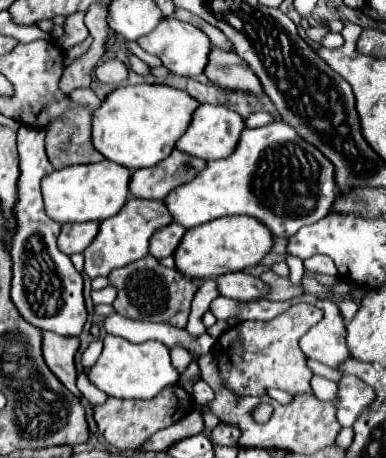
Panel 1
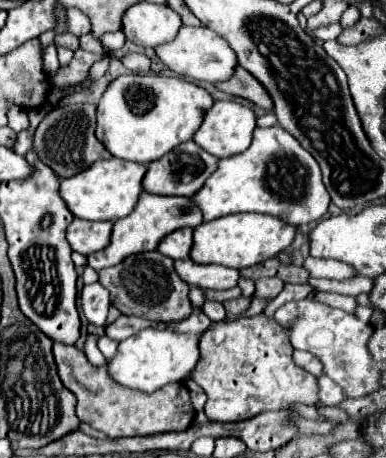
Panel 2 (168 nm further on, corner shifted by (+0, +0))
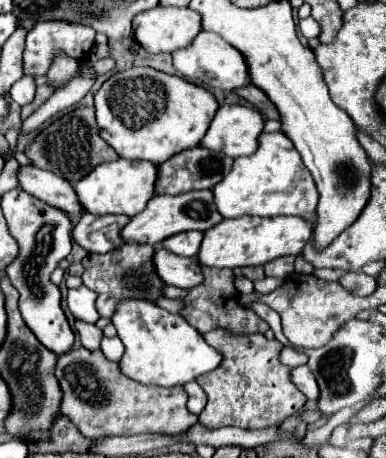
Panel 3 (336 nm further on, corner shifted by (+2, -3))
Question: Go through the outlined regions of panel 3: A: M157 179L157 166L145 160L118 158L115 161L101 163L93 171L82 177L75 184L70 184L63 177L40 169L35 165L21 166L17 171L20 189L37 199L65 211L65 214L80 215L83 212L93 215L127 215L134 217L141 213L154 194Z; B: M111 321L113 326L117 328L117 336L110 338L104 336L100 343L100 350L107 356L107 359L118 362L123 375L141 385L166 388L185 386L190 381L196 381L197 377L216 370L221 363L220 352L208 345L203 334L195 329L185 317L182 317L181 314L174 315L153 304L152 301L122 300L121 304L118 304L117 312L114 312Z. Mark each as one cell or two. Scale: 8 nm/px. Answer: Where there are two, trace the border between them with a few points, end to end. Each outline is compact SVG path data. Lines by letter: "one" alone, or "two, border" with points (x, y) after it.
A: two, border (72, 184), (76, 199), (83, 211)
B: two, border (118, 335), (123, 346), (118, 362)

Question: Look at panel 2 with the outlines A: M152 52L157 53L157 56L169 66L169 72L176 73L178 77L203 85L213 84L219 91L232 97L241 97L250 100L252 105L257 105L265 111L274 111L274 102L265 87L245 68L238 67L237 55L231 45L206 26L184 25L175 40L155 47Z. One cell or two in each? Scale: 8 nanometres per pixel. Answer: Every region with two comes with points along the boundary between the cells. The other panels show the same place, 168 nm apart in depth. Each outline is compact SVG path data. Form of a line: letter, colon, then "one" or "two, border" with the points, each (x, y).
A: two, border (237, 66), (229, 79), (214, 84)

